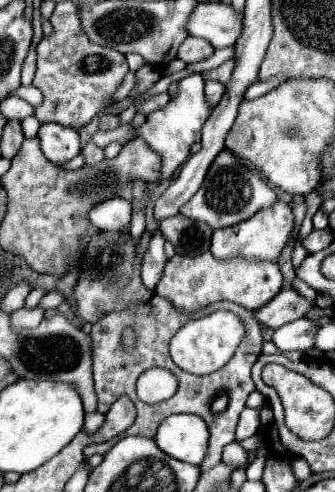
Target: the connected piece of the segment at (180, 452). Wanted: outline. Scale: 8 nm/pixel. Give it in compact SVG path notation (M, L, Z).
M174 414L160 424L154 440L168 456L200 466L208 450L208 426L196 414Z

